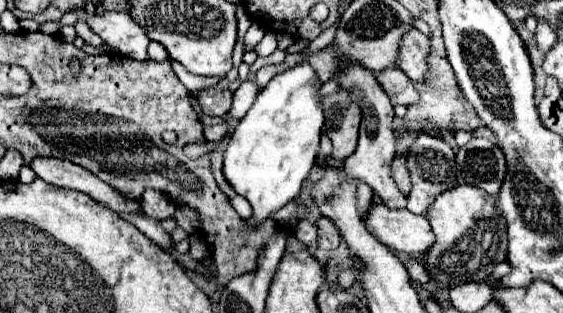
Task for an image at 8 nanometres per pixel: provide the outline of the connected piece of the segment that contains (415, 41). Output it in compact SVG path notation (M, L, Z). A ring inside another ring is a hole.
M419 30L407 32L405 40L401 40L401 64L399 68L415 82L421 84L431 70L427 56L431 52L431 40Z

